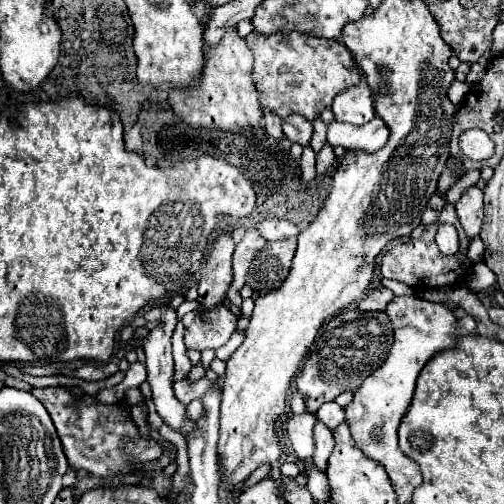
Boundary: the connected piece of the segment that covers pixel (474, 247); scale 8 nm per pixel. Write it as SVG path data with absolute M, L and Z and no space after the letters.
M478 237L472 239L472 243L470 243L468 259L470 259L472 263L482 263L482 259L484 259L484 245L482 245L482 241L480 241Z

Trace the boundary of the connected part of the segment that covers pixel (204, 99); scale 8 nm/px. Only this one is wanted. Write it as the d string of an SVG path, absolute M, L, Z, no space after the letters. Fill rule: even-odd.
M236 29L228 31L222 41L216 47L204 47L206 51L206 67L202 71L202 79L196 87L192 89L170 89L170 105L174 109L174 113L178 113L178 117L182 119L184 125L194 127L194 129L222 129L222 131L230 131L230 133L240 133L246 135L248 131L258 131L264 129L264 111L260 105L260 91L256 89L254 81L252 81L252 55L250 49L246 47L244 39L240 39L236 35Z

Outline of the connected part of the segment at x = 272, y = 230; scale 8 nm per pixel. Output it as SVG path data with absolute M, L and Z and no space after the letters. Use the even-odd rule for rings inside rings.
M266 219L256 225L256 229L268 239L268 241L278 241L278 239L290 239L298 235L298 229L294 223L286 219Z

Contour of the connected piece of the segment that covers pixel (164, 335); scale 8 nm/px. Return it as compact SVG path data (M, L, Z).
M168 305L162 307L162 321L164 321L164 327L160 329L152 329L150 335L146 339L142 339L142 345L144 345L144 353L146 353L146 369L148 369L148 383L152 387L152 401L154 401L154 407L158 411L158 415L164 419L164 423L168 427L172 427L174 431L178 431L180 435L190 435L190 431L194 431L196 427L196 421L190 419L186 415L186 407L176 399L174 395L174 389L172 389L172 377L174 377L174 359L172 359L172 343L170 343L170 337L172 337L172 331L178 323L178 317L176 317L176 311L170 309Z

